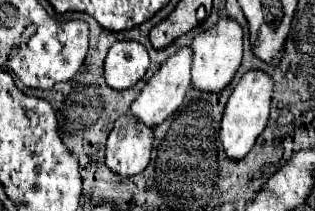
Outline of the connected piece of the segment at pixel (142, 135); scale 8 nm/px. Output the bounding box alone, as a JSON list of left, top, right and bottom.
[105,116,153,176]

